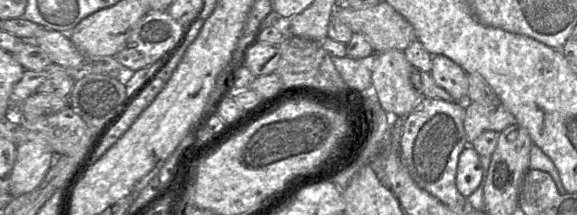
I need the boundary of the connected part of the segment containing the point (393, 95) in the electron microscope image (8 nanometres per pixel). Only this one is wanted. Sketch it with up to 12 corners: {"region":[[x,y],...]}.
{"region":[[403,51],[377,54],[372,88],[392,117],[406,118],[423,98]]}

